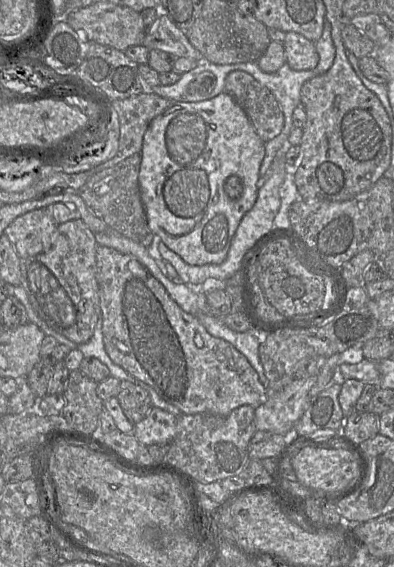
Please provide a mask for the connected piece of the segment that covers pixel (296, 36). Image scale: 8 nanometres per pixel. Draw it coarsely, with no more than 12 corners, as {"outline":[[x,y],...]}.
{"outline":[[286,32],[285,62],[293,70],[311,70],[319,62],[314,42]]}

